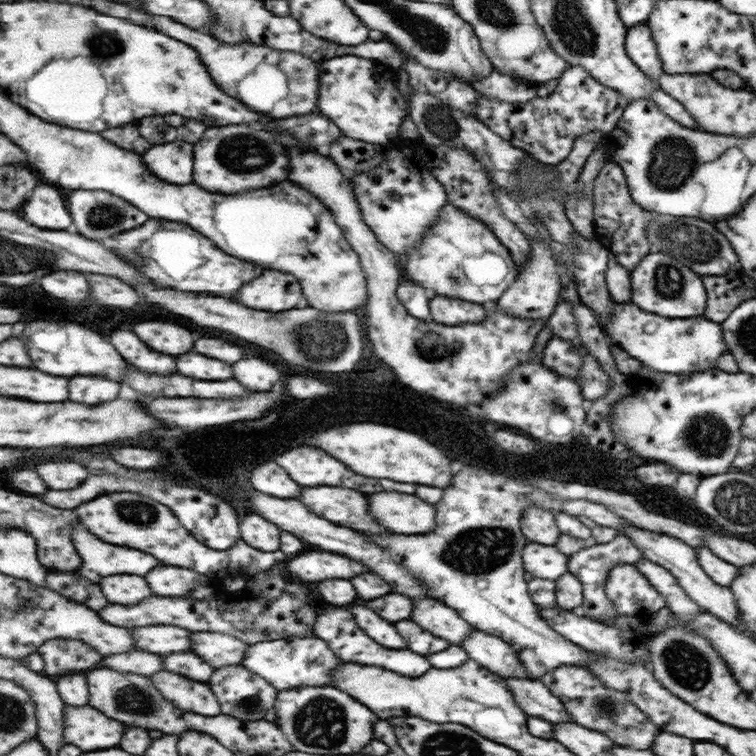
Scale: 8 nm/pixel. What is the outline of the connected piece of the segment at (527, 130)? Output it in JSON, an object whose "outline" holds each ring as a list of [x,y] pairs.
{"outline":[[[568,66],[554,91],[546,97],[537,96],[525,103],[515,103],[478,94],[474,115],[515,148],[525,151],[542,164],[556,166],[571,155],[576,137],[594,129],[612,137],[628,105],[628,100],[620,92],[600,84],[587,69]]]}

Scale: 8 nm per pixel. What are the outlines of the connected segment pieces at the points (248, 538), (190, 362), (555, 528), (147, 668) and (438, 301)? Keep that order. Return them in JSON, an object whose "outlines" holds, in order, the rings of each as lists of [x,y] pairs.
{"outlines":[[[[258,513],[245,514],[246,518],[240,522],[240,534],[244,536],[244,542],[262,552],[280,550],[280,530],[276,524],[264,520]]],[[[184,354],[180,356],[180,372],[198,380],[228,380],[232,376],[232,366],[228,362],[204,356],[204,354]]],[[[536,506],[526,508],[520,518],[520,528],[523,529],[524,536],[532,543],[554,546],[559,542],[561,534],[555,515],[550,510]]],[[[139,649],[135,652],[106,657],[101,666],[150,677],[162,672],[162,670],[166,670],[166,665],[164,664],[164,656]]],[[[434,296],[430,300],[430,314],[432,320],[440,320],[440,324],[464,324],[464,322],[482,322],[484,320],[484,308],[480,304],[470,304],[466,300],[454,300],[448,296]]]]}

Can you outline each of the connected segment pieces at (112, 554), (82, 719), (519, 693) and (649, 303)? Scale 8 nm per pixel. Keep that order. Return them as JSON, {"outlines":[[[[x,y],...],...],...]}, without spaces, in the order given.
{"outlines":[[[[80,526],[76,532],[76,546],[84,556],[82,576],[96,584],[102,584],[104,578],[116,574],[148,576],[154,568],[160,566],[156,556],[140,552],[140,549],[108,544],[84,526]]],[[[66,704],[66,744],[74,744],[84,753],[104,751],[122,744],[127,724],[112,720],[99,708]]],[[[503,678],[503,680],[512,689],[516,702],[524,704],[524,712],[528,712],[528,716],[540,716],[554,724],[572,722],[564,704],[553,696],[541,681],[520,678]]],[[[655,252],[644,255],[640,264],[631,271],[630,283],[632,283],[630,302],[639,305],[646,312],[673,319],[687,319],[703,316],[707,310],[707,288],[702,276],[674,254]]]]}

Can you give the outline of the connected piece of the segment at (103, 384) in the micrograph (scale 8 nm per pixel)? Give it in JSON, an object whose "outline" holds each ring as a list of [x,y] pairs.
{"outline":[[[76,376],[72,380],[72,402],[98,406],[98,404],[114,402],[120,396],[120,390],[122,390],[122,384],[108,378]]]}

